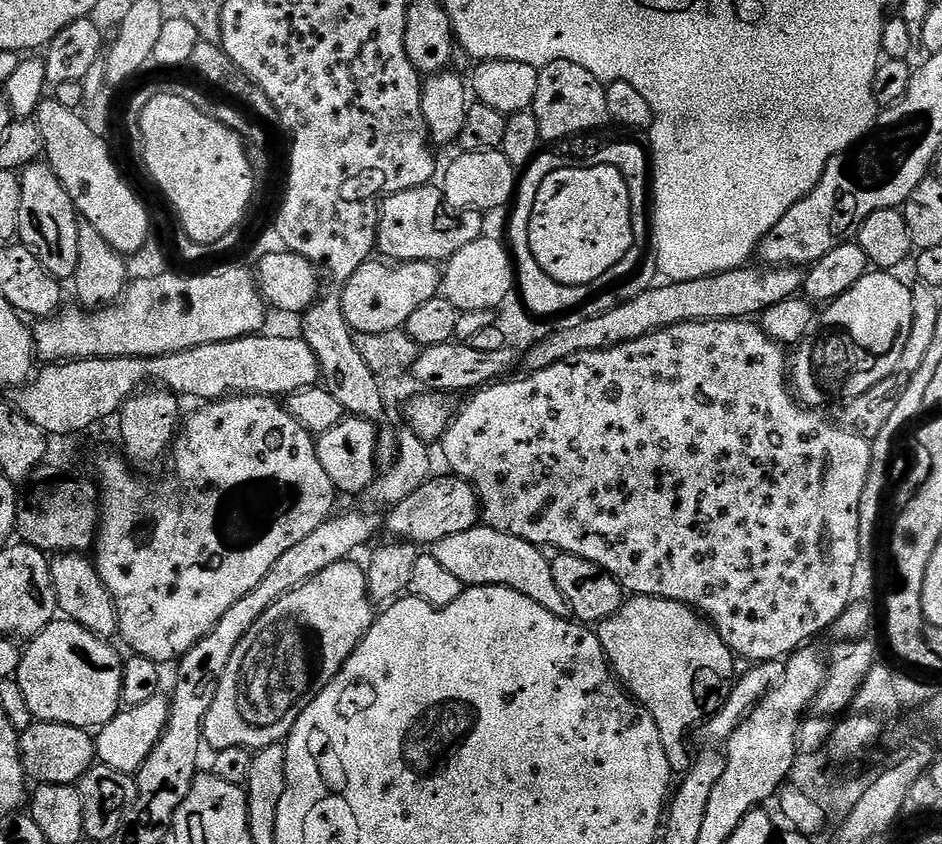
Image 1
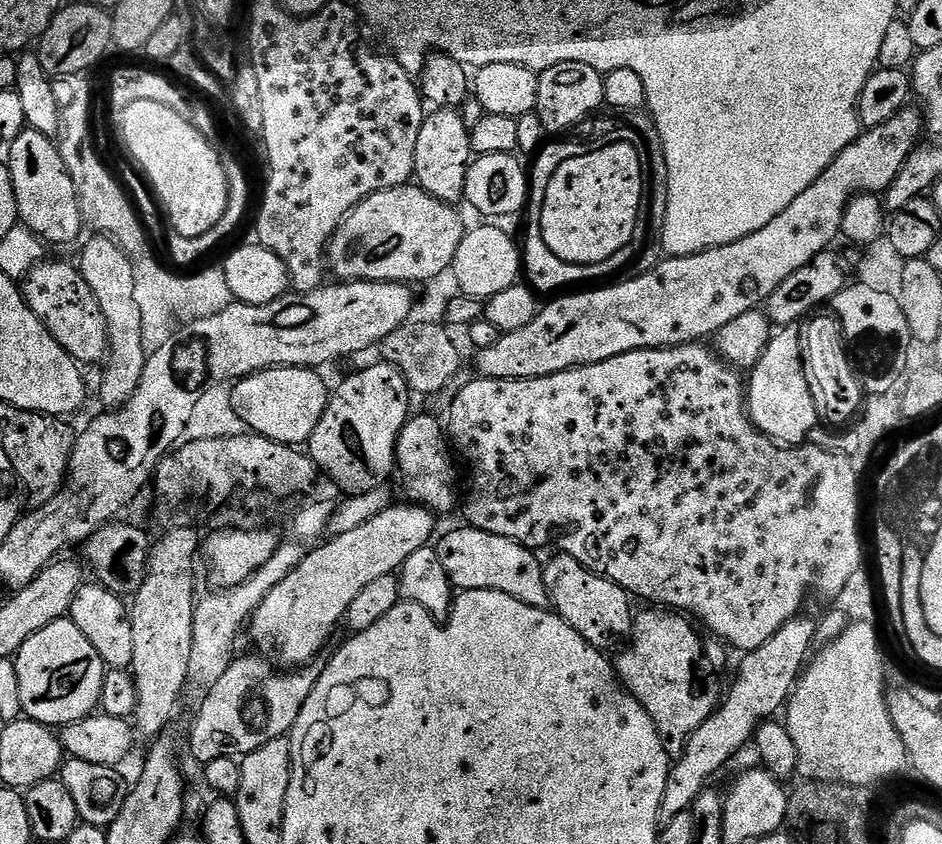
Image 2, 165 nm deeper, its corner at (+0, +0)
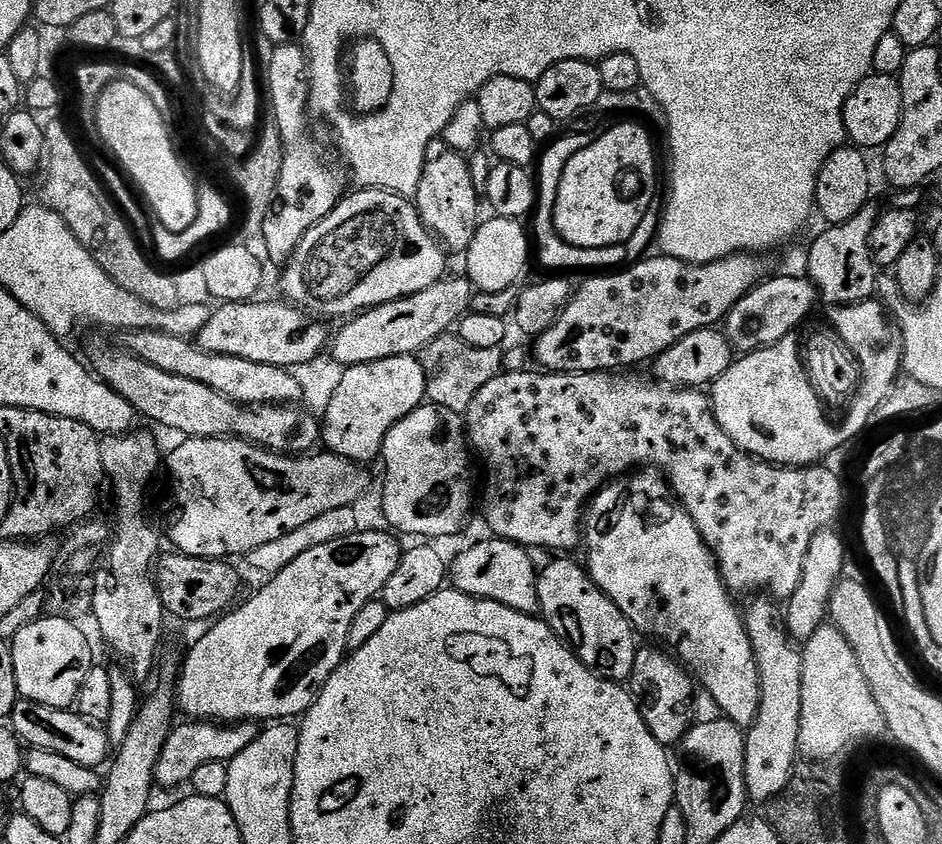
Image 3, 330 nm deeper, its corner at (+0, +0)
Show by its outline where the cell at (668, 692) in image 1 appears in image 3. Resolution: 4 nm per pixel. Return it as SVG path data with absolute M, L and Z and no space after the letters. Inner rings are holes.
M641 647L637 651L630 677L630 691L640 706L650 734L654 734L660 744L676 746L694 723L692 705L689 703L694 695L694 680L667 651L656 648Z

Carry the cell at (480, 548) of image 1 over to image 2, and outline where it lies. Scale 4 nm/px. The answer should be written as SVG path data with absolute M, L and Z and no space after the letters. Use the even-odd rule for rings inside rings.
M471 526L456 528L441 538L435 545L438 558L442 558L442 567L450 578L453 589L469 592L470 590L498 590L510 594L526 606L548 608L550 601L544 581L544 564L537 553L524 544L498 534L486 534Z

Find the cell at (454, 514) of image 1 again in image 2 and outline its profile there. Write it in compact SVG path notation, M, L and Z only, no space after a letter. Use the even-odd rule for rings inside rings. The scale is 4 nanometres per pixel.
M400 502L400 505L389 506L384 512L378 514L376 517L371 518L368 522L363 522L362 526L353 531L347 531L346 534L341 536L333 536L328 540L329 544L324 544L321 548L312 548L307 553L304 561L298 567L293 570L288 577L282 579L282 582L274 586L272 590L264 597L263 602L257 606L256 611L252 613L250 619L250 627L252 626L252 636L256 639L256 644L265 653L277 652L280 655L280 660L284 664L304 664L300 666L308 666L312 659L323 650L328 644L328 639L332 636L332 631L336 628L336 623L343 621L348 615L350 610L350 602L354 602L354 598L358 598L358 594L362 594L362 590L366 590L366 586L370 586L370 582L374 582L377 578L383 576L390 576L399 573L400 567L406 562L406 558L410 558L410 554L414 554L414 550L422 550L423 548L429 547L430 541L428 540L432 536L432 531L436 528L437 517L432 512L428 511L427 508L421 507L418 504Z

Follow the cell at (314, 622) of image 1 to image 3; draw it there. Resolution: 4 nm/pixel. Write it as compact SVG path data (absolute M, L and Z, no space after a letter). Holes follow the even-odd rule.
M184 722L181 726L173 727L168 736L166 746L162 746L162 754L156 766L156 784L164 788L176 788L180 783L191 781L194 770L198 766L206 766L206 762L225 762L234 759L258 735L258 728L252 722L232 722L221 726L216 722Z

